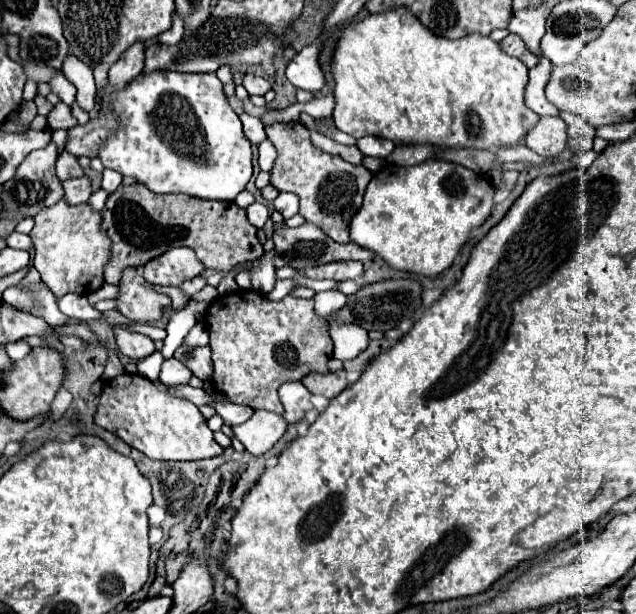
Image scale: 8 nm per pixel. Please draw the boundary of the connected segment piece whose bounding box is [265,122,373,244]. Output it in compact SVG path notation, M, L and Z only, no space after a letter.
M273 124L265 128L267 138L277 148L277 160L271 170L271 186L279 192L293 192L301 198L301 214L307 222L319 226L335 242L349 242L349 222L361 208L365 188L373 174L363 168L341 160L339 156L325 154L309 140L309 130L297 124Z

